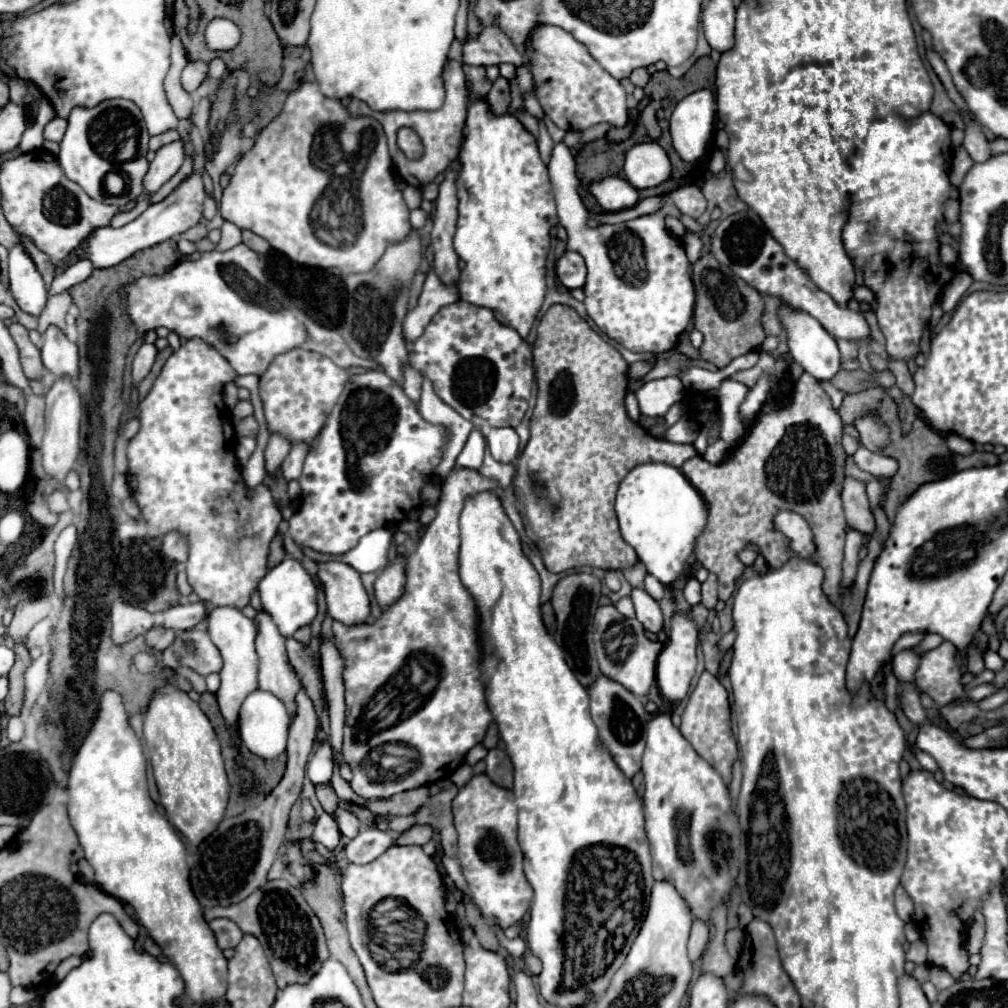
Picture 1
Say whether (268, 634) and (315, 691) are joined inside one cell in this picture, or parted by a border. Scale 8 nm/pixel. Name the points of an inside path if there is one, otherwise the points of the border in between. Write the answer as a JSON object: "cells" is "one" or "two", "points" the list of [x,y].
{"cells":"two","points":[[286,639],[288,659],[291,663],[291,666],[295,669],[295,672],[299,674],[302,687]]}

